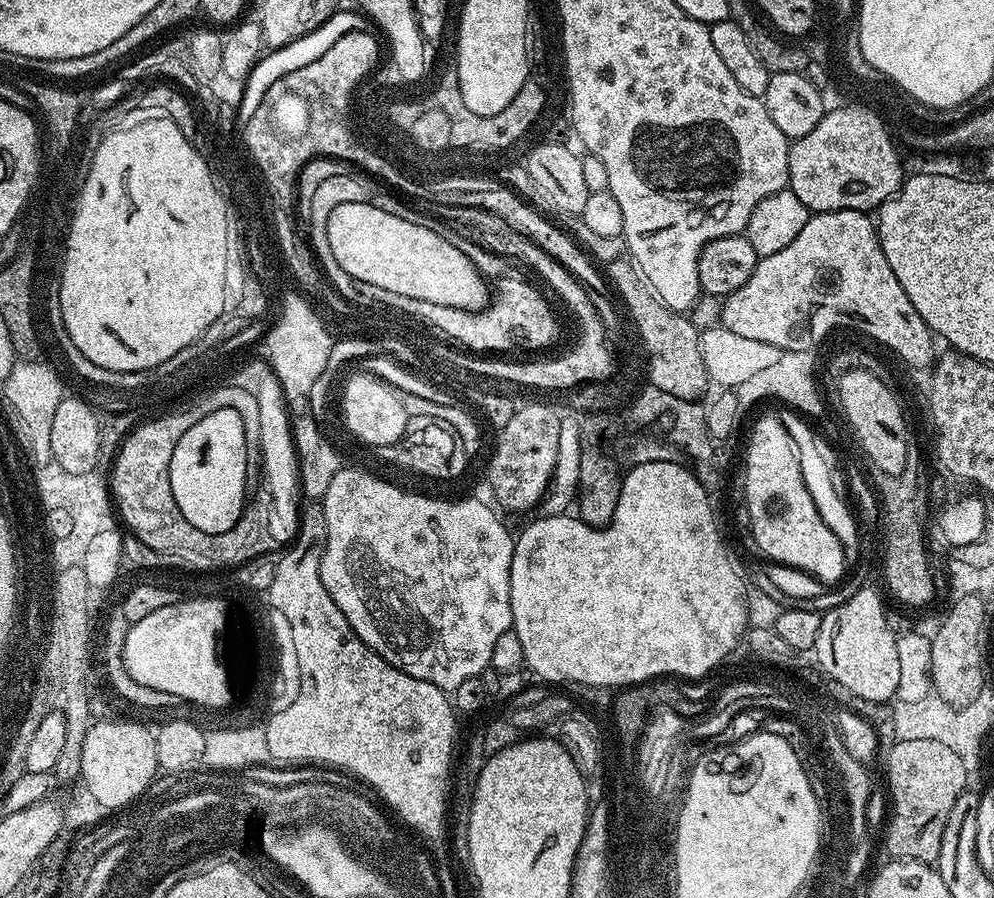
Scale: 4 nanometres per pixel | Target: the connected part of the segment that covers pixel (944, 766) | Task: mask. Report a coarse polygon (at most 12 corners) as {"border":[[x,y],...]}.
{"border":[[942,740],[887,750],[889,857],[935,865],[969,787]]}

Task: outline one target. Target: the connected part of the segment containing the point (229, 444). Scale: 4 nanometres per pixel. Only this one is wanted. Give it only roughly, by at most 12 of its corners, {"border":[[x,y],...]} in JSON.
{"border":[[214,410],[174,446],[170,490],[210,535],[246,507],[246,434]]}

